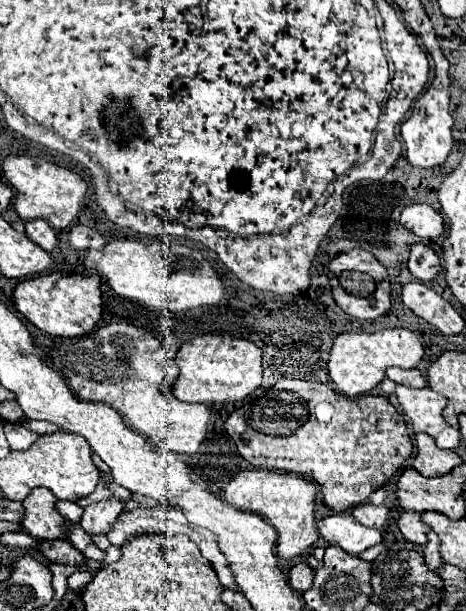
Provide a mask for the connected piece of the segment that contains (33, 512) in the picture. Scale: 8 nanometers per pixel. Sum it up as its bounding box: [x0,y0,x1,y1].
[20,488,68,540]

